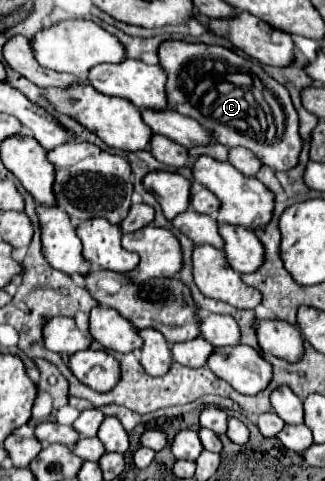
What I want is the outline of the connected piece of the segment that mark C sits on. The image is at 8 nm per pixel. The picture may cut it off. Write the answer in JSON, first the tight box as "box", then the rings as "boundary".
{"box":[158,41,304,171],"boundary":[[[164,41],[160,45],[158,57],[160,65],[168,73],[168,101],[172,101],[172,109],[200,121],[200,125],[204,125],[218,143],[226,147],[250,149],[256,157],[260,157],[260,161],[264,161],[264,165],[272,167],[274,171],[290,171],[298,165],[304,145],[298,133],[298,113],[292,105],[288,89],[272,79],[260,65],[236,55],[228,47],[186,41]]]}

